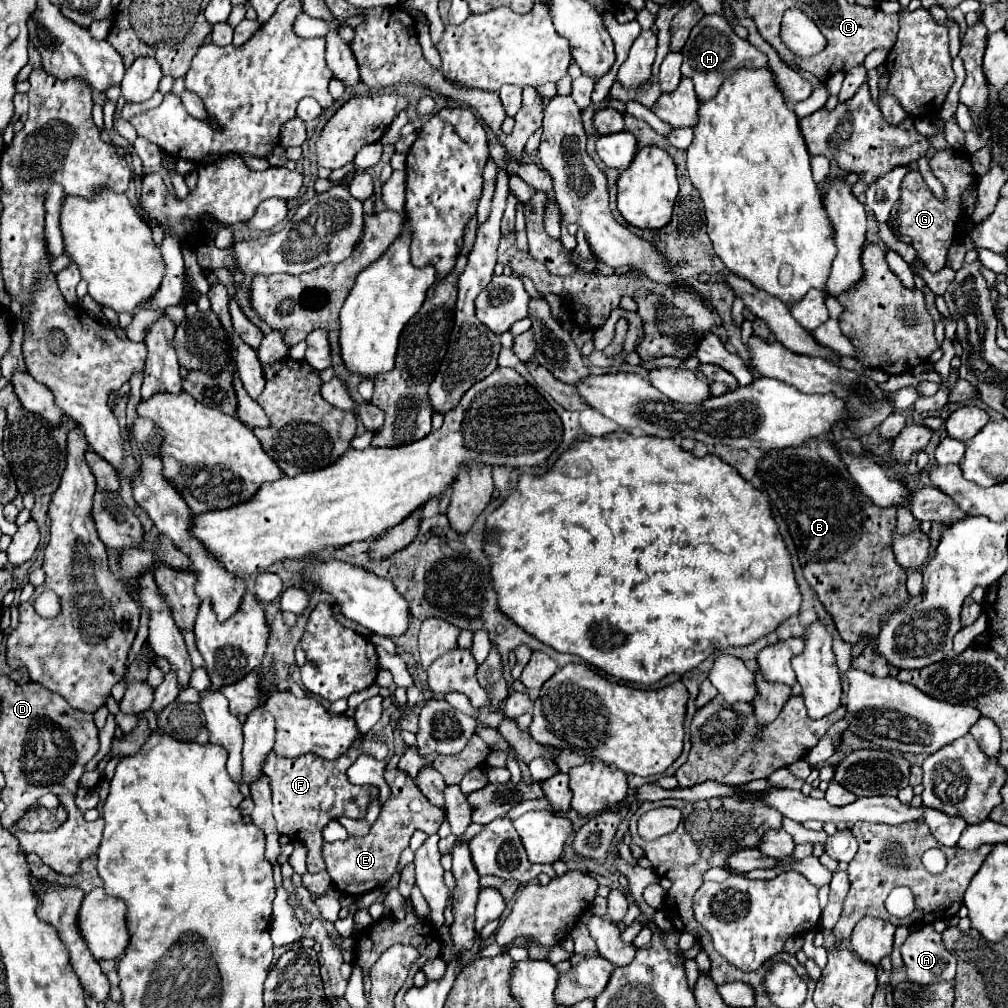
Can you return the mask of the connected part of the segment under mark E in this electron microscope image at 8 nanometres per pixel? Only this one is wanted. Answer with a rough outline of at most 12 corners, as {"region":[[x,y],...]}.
{"region":[[386,770],[390,798],[362,838],[322,846],[340,892],[363,895],[398,870],[412,832],[444,812],[408,774]]}

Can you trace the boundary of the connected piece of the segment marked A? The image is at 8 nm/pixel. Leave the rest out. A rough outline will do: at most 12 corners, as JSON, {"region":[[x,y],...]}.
{"region":[[934,926],[912,932],[900,948],[908,980],[954,980],[956,958]]}

